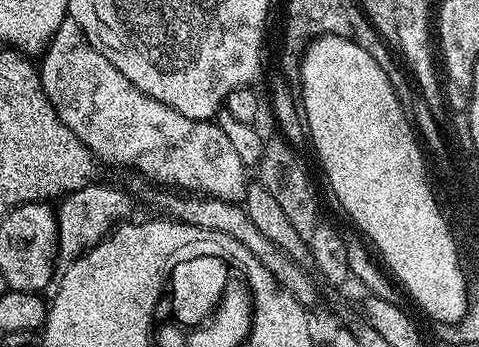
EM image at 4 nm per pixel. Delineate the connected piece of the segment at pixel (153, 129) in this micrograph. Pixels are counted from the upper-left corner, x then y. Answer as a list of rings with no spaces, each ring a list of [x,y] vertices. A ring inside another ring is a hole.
[[[66,18],[62,25],[58,25],[58,33],[54,33],[42,52],[38,70],[42,89],[46,97],[50,97],[50,105],[54,105],[58,117],[62,117],[78,141],[89,147],[101,164],[129,167],[129,172],[145,175],[165,189],[179,189],[185,193],[209,195],[222,201],[243,204],[250,184],[249,172],[220,126],[214,121],[191,119],[178,113],[178,109],[170,109],[170,105],[162,105],[162,101],[154,101],[154,97],[146,97],[142,89],[126,81],[126,77],[122,77],[122,73],[114,69],[114,65],[110,65],[110,61],[106,61],[94,45],[90,45],[90,41],[86,41],[86,33],[82,33],[78,21]]]

